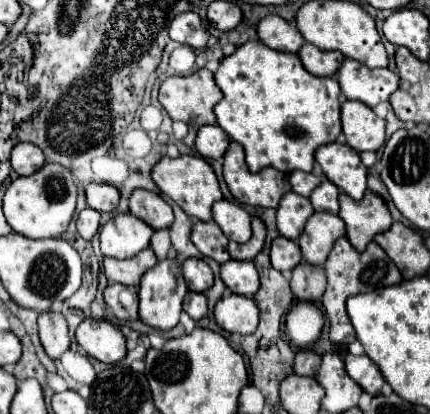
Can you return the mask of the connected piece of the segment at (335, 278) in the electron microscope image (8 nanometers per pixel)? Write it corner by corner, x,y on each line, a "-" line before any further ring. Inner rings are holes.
346,236
336,240
336,244
334,244
332,252
328,254
328,260
324,262
322,268
328,276
328,286
322,296
322,306
324,306
324,310
328,314
328,322
330,322
330,340
334,344
352,344
356,340
356,332
346,314
346,298
360,294
360,292
372,292
376,288
400,284
402,274
400,274
398,266
388,258
388,254
376,242
370,242
368,248
362,254
358,254

